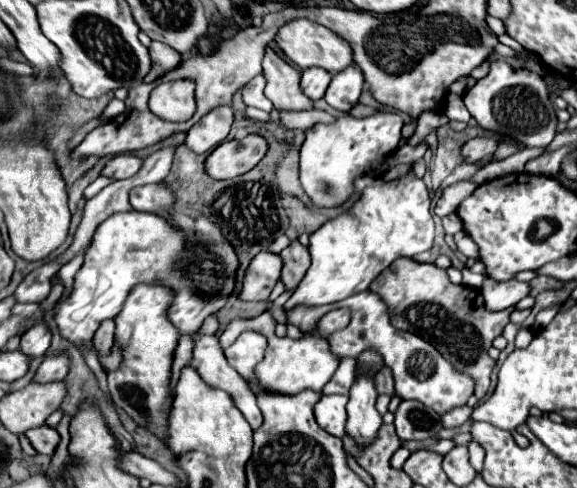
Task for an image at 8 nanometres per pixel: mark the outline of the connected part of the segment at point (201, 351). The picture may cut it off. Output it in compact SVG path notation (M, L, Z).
M196 337L192 367L200 373L204 381L208 381L212 387L224 389L230 393L234 405L242 411L244 419L250 423L250 427L258 429L262 425L262 411L256 405L256 397L248 383L232 369L218 345L218 337Z

